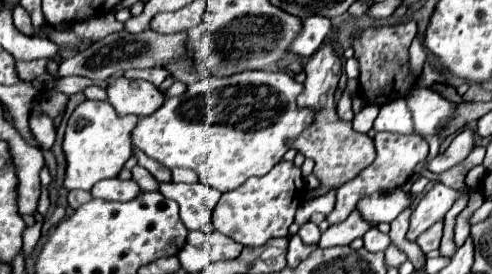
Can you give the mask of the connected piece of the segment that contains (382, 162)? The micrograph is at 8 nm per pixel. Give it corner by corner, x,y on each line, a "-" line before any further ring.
376,133
374,135
374,143
376,143
376,161
366,167
366,171
362,171
362,175
354,177
350,183
342,185
336,193
336,207
334,211
326,217
326,221
330,225
342,223
352,211
356,211
356,205
360,199
372,195
372,193
390,193
398,187
402,187
412,175
418,163
422,163
428,155
428,143
418,137
418,135
394,135
394,133

